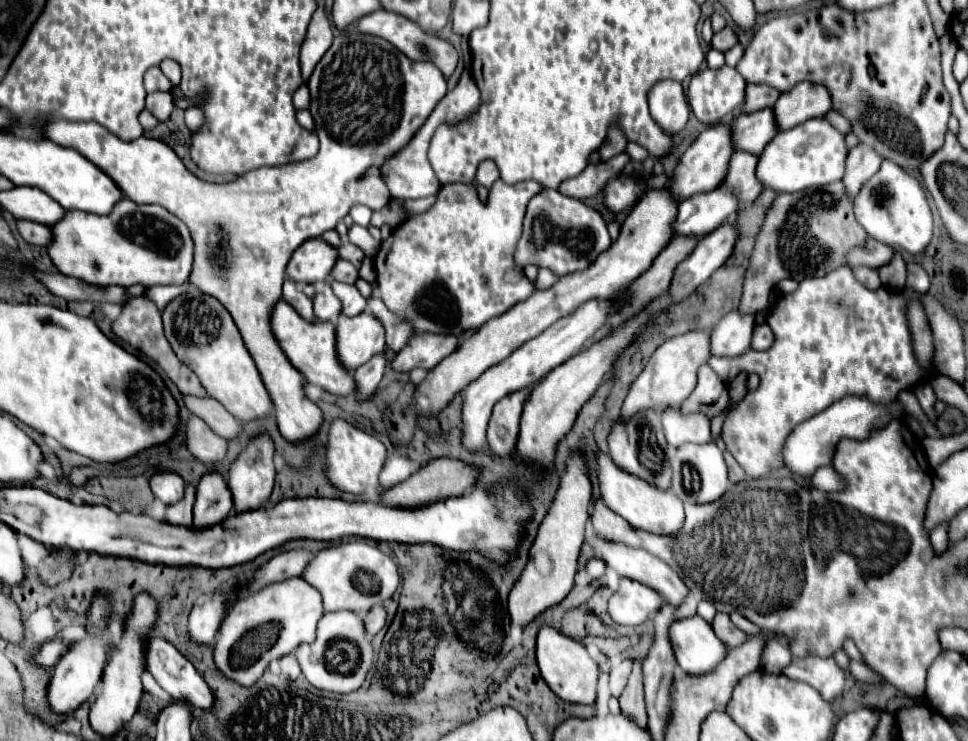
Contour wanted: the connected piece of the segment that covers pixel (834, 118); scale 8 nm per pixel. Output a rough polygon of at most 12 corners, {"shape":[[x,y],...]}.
{"shape":[[831,109],[825,115],[835,129],[843,135],[849,133],[849,121]]}

